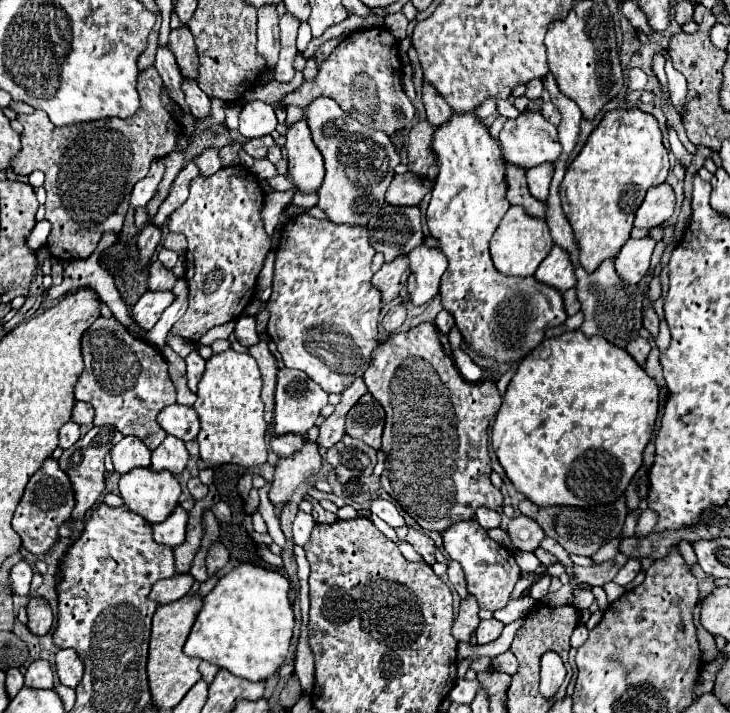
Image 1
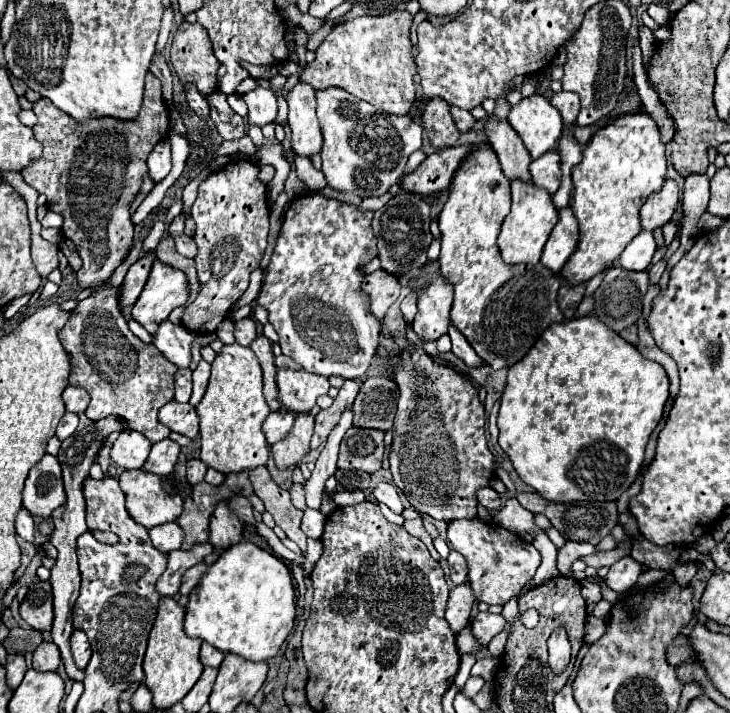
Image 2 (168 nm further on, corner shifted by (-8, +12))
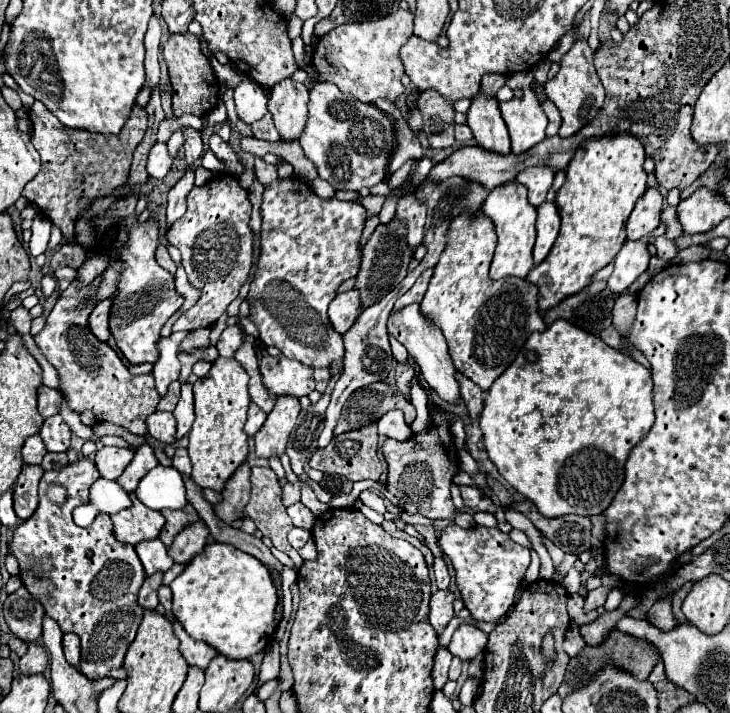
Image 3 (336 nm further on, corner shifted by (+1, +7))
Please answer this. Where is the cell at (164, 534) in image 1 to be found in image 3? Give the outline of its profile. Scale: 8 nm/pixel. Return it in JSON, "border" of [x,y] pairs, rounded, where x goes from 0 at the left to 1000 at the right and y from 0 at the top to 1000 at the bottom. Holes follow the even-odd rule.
{"border":[[[219,756],[197,759],[197,764],[186,764],[184,770],[186,770],[189,784],[195,787],[195,795],[197,795],[200,809],[205,809],[214,801],[227,804],[238,792],[238,787],[230,781],[227,767],[225,767],[225,762]]]}

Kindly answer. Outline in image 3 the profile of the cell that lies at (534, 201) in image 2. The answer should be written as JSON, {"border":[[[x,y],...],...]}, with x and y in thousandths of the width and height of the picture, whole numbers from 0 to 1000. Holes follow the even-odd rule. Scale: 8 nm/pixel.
{"border":[[[696,254],[685,262],[679,262],[677,268],[671,268],[671,273],[666,276],[660,296],[668,307],[674,307],[679,330],[682,330],[682,341],[679,341],[679,355],[671,372],[671,388],[674,391],[688,391],[688,388],[721,388],[723,380],[732,374],[729,366],[729,346],[734,338],[734,290],[723,288],[721,279],[723,268],[718,265],[718,259],[712,259],[710,254]]]}

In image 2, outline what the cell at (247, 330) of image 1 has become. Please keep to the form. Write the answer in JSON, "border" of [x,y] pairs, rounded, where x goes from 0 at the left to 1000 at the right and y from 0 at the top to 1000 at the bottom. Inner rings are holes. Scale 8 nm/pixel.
{"border":[[[344,443],[322,452],[322,474],[330,485],[341,485],[349,471],[352,471],[352,457],[349,457],[349,449]]]}

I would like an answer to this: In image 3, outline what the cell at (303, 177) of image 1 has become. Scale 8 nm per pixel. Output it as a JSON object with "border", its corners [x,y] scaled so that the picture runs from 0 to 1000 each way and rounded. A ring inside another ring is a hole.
{"border":[[[386,111],[370,125],[367,156],[389,198],[408,195],[422,161],[422,125],[403,111]]]}

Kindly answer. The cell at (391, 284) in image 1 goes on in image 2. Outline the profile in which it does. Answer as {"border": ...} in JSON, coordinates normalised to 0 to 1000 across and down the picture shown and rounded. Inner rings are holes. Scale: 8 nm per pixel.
{"border":[[[519,376],[519,379],[500,387],[495,404],[503,415],[508,415],[508,438],[519,449],[525,449],[525,443],[530,440],[530,432],[547,418],[549,396],[544,387]]]}

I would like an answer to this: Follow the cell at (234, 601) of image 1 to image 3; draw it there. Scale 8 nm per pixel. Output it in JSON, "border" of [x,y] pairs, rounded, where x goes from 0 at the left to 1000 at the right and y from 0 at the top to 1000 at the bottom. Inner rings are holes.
{"border":[[[285,762],[277,776],[258,787],[252,801],[233,818],[233,826],[238,832],[236,860],[244,874],[263,896],[290,905],[299,916],[318,924],[342,924],[373,899],[378,885],[375,857],[381,849],[381,832],[367,798],[351,781],[310,762]]]}

